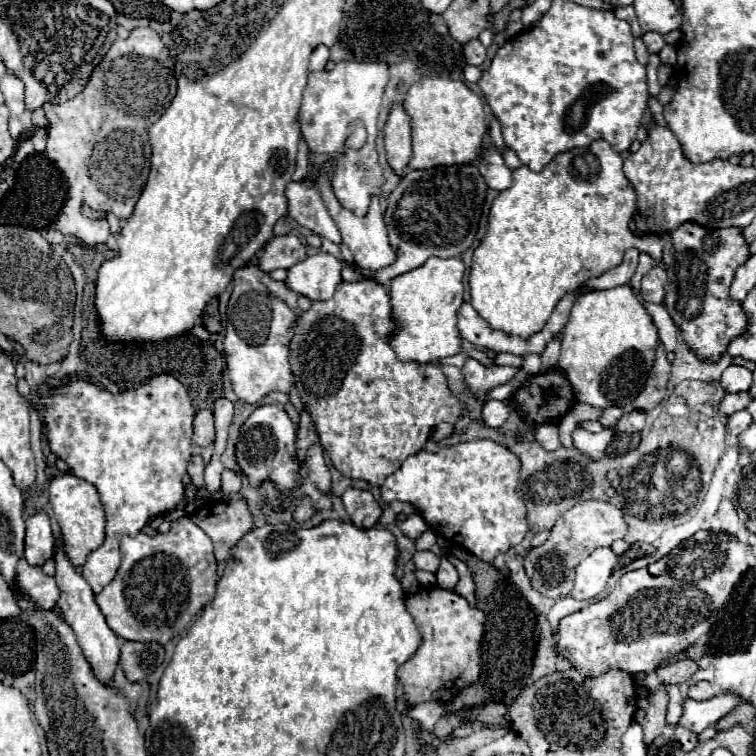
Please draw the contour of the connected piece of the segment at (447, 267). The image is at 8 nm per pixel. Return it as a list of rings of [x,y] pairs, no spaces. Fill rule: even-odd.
[[[429,258],[423,268],[391,280],[391,306],[399,332],[391,336],[391,346],[403,362],[437,362],[463,352],[463,338],[457,330],[457,312],[463,304],[465,264],[461,258]]]

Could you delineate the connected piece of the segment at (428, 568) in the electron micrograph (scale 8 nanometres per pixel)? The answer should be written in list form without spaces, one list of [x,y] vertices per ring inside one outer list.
[[[417,552],[413,556],[413,562],[419,570],[425,570],[425,572],[431,572],[435,574],[437,568],[439,568],[439,556],[435,556],[433,552]]]

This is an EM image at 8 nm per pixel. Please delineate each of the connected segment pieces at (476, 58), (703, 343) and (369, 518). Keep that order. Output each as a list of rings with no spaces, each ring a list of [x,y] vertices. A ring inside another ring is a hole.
[[[469,40],[469,42],[463,46],[463,54],[465,54],[467,64],[481,66],[481,62],[485,60],[485,46],[483,46],[479,40]]]
[[[681,224],[665,242],[663,266],[669,274],[665,308],[677,328],[683,332],[683,340],[689,350],[703,362],[719,362],[721,356],[727,354],[731,340],[747,332],[749,318],[743,310],[743,304],[731,300],[729,288],[737,268],[749,258],[749,242],[743,238],[741,228],[707,232],[697,224]]]
[[[349,486],[343,492],[341,500],[355,526],[371,528],[377,524],[377,520],[381,516],[381,508],[369,490],[357,490],[357,488]]]

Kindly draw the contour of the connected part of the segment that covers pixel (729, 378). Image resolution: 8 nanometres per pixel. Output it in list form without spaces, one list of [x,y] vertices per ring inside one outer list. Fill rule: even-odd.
[[[731,364],[721,376],[721,384],[727,392],[743,392],[751,386],[751,372],[743,366]]]

